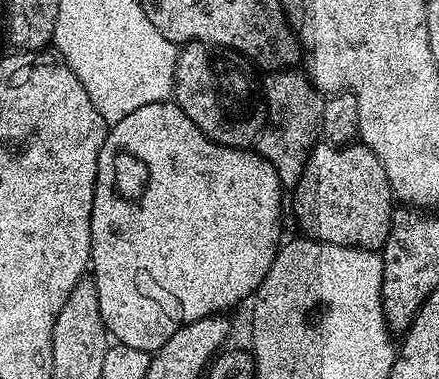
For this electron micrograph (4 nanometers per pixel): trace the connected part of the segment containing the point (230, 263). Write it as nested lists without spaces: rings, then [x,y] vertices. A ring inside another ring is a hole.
[[[170,100],[167,102],[156,102],[155,104],[143,104],[143,108],[135,108],[135,112],[130,112],[127,116],[123,116],[123,120],[112,123],[112,125],[108,127],[105,135],[105,143],[99,152],[97,179],[95,180],[95,192],[93,193],[93,211],[91,212],[91,279],[97,286],[99,310],[102,313],[102,320],[105,321],[105,327],[108,333],[112,335],[118,343],[126,345],[128,348],[137,348],[152,352],[158,350],[163,344],[167,344],[167,340],[171,340],[171,336],[175,336],[175,332],[179,332],[179,328],[183,328],[187,322],[210,318],[212,314],[229,312],[232,306],[239,305],[245,297],[246,301],[250,296],[256,294],[257,289],[263,284],[263,280],[267,276],[267,272],[271,268],[271,264],[275,260],[277,251],[283,242],[283,237],[281,238],[281,193],[283,193],[283,187],[279,176],[275,172],[275,168],[271,168],[271,164],[262,154],[258,154],[249,148],[224,146],[218,142],[212,142],[212,140],[177,107],[176,101]]]

